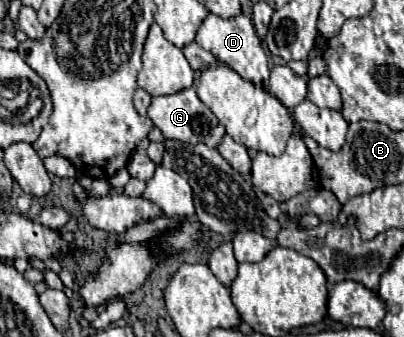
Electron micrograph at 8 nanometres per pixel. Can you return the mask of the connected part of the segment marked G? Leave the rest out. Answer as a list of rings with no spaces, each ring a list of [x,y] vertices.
[[[196,85],[190,89],[178,91],[174,95],[162,95],[152,97],[152,105],[148,109],[148,117],[154,121],[154,125],[162,131],[166,139],[178,139],[182,143],[206,143],[208,147],[218,147],[220,139],[226,135],[224,125],[216,119],[216,115],[198,99]]]

